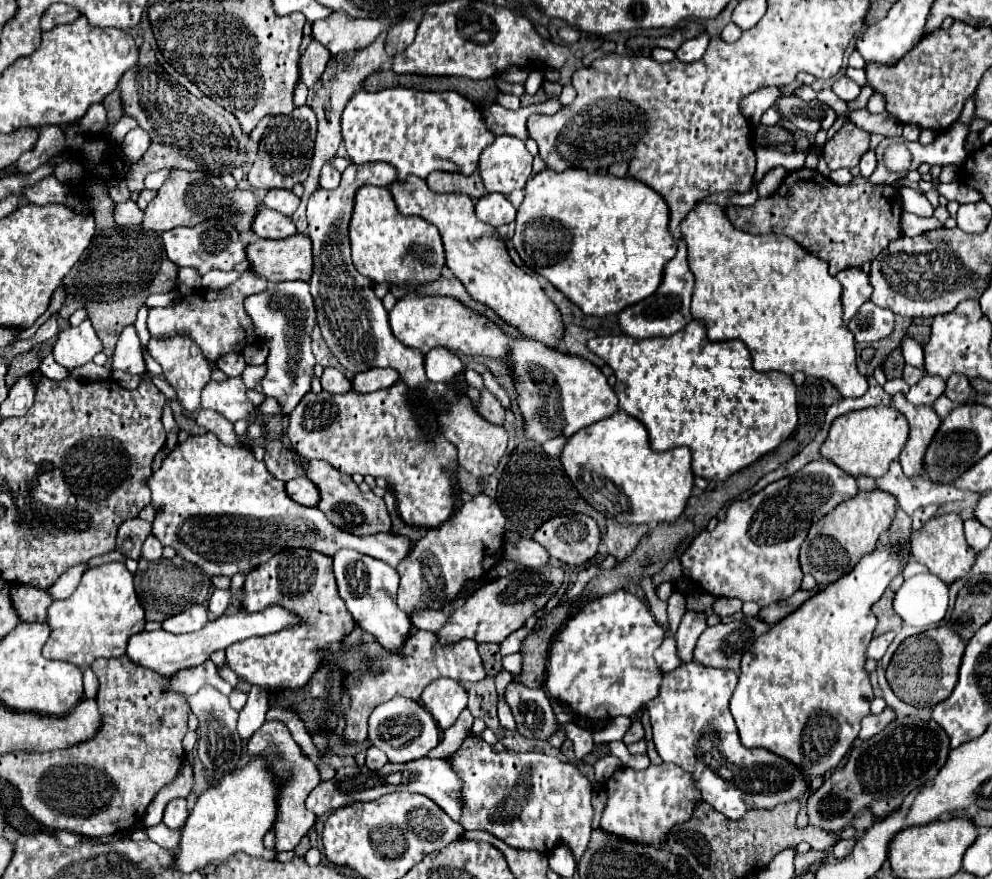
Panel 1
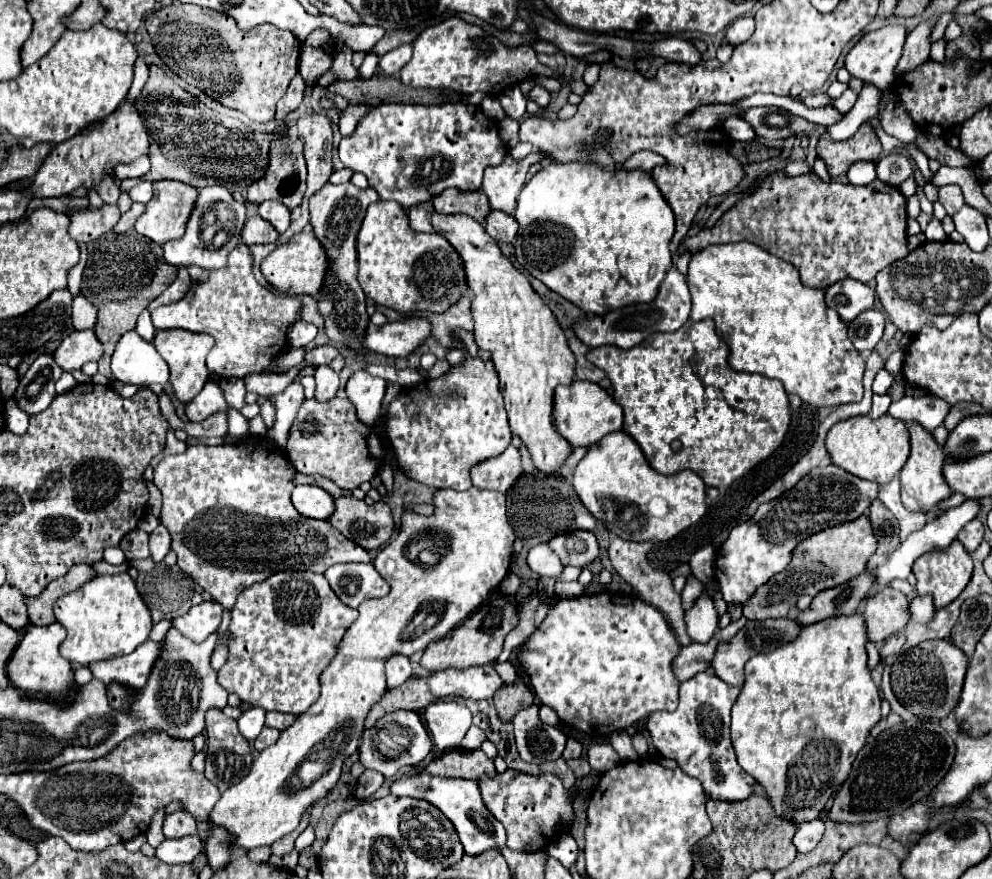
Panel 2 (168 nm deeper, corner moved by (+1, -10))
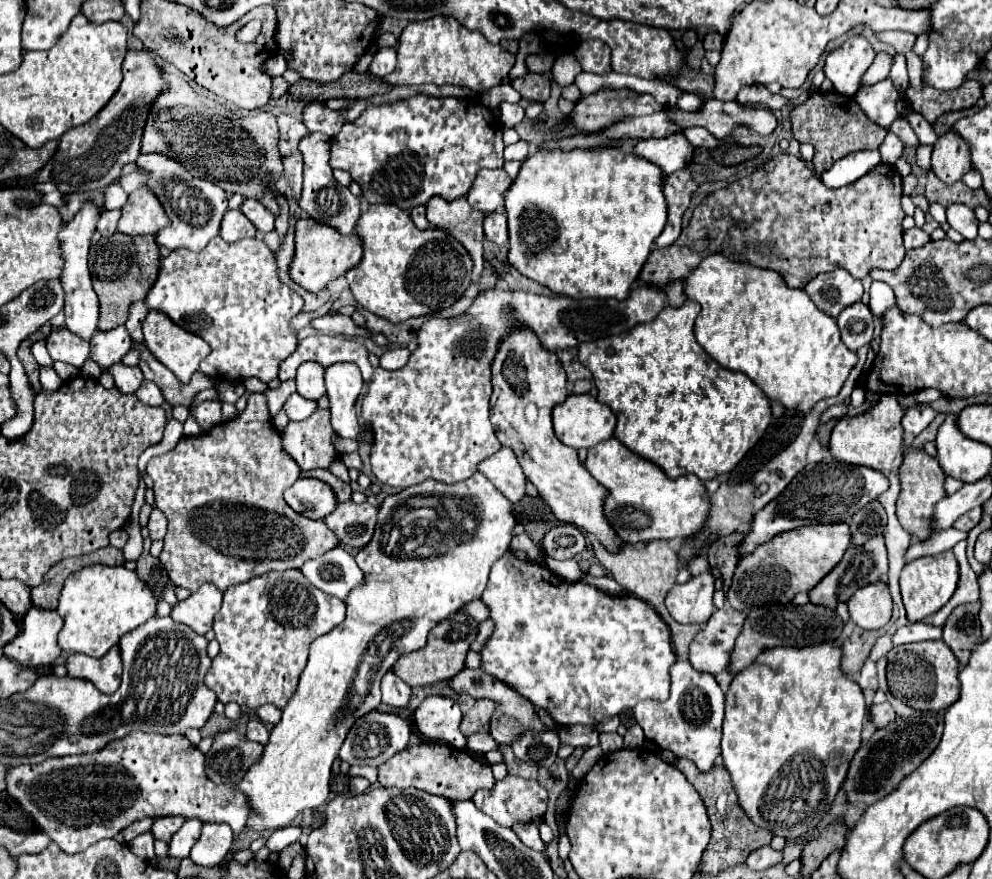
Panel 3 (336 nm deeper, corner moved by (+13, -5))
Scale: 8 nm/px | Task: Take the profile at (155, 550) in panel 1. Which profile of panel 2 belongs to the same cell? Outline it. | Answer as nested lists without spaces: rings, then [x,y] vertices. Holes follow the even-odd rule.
[[[159,524],[151,536],[149,536],[149,550],[151,550],[151,558],[153,562],[161,562],[165,558],[165,554],[169,552],[169,546],[171,544],[171,538],[169,538],[169,532]]]

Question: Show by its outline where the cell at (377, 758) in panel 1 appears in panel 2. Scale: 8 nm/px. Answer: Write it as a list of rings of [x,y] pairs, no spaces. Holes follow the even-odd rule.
[[[365,770],[359,776],[357,788],[355,788],[355,796],[357,798],[369,798],[373,792],[377,792],[381,788],[381,784],[385,782],[385,776],[377,770]]]

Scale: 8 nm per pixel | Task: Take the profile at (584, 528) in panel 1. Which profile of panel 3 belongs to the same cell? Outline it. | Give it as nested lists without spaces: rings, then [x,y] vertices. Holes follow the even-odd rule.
[[[575,525],[553,527],[543,537],[543,551],[553,559],[573,559],[585,549],[585,537]]]

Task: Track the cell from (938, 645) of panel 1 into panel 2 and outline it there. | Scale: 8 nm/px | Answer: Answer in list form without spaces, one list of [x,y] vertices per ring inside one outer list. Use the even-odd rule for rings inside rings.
[[[949,640],[921,642],[897,656],[891,668],[891,686],[897,700],[921,718],[945,718],[959,702],[969,658]]]

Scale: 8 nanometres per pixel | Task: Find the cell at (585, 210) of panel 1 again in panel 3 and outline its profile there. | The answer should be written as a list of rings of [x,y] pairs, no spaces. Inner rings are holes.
[[[617,147],[571,149],[571,151],[553,149],[553,151],[537,151],[535,155],[529,155],[523,161],[517,179],[513,181],[513,185],[509,187],[509,193],[505,197],[505,209],[507,209],[507,219],[509,219],[509,245],[511,245],[509,263],[517,271],[521,271],[525,277],[549,287],[553,293],[559,293],[559,295],[595,297],[595,299],[607,299],[607,297],[625,299],[629,295],[629,289],[635,283],[643,263],[647,261],[655,239],[661,235],[665,221],[667,221],[667,201],[663,195],[663,179],[665,179],[665,175],[663,175],[661,167],[657,167],[655,163],[651,163],[643,157],[637,157],[633,153],[623,153]]]

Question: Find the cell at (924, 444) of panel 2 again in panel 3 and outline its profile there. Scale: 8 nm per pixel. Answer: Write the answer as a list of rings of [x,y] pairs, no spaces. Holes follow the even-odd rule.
[[[907,447],[905,449],[905,459],[903,465],[899,469],[899,477],[901,477],[901,495],[897,501],[897,517],[899,523],[905,531],[909,531],[913,537],[917,537],[919,541],[927,541],[931,537],[931,517],[933,517],[933,509],[937,505],[937,501],[941,501],[947,493],[945,493],[945,473],[941,469],[941,465],[937,463],[937,459],[929,457],[925,451],[917,451]]]

